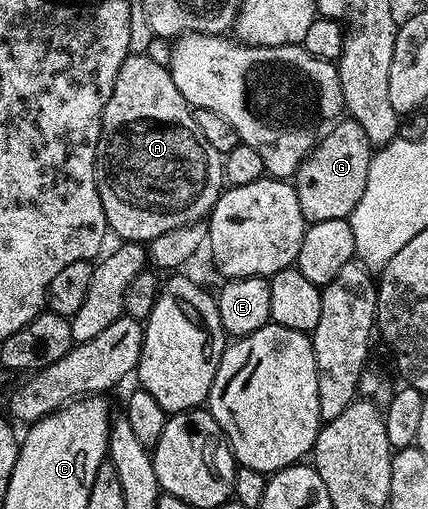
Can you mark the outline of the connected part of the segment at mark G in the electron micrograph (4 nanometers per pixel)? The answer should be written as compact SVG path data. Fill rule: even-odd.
M351 118L338 119L318 139L317 145L309 151L291 180L305 221L314 224L331 222L331 218L348 218L355 210L359 198L363 198L363 190L367 186L367 170L373 161L374 151L374 145L369 143L367 134L363 134L363 126Z

